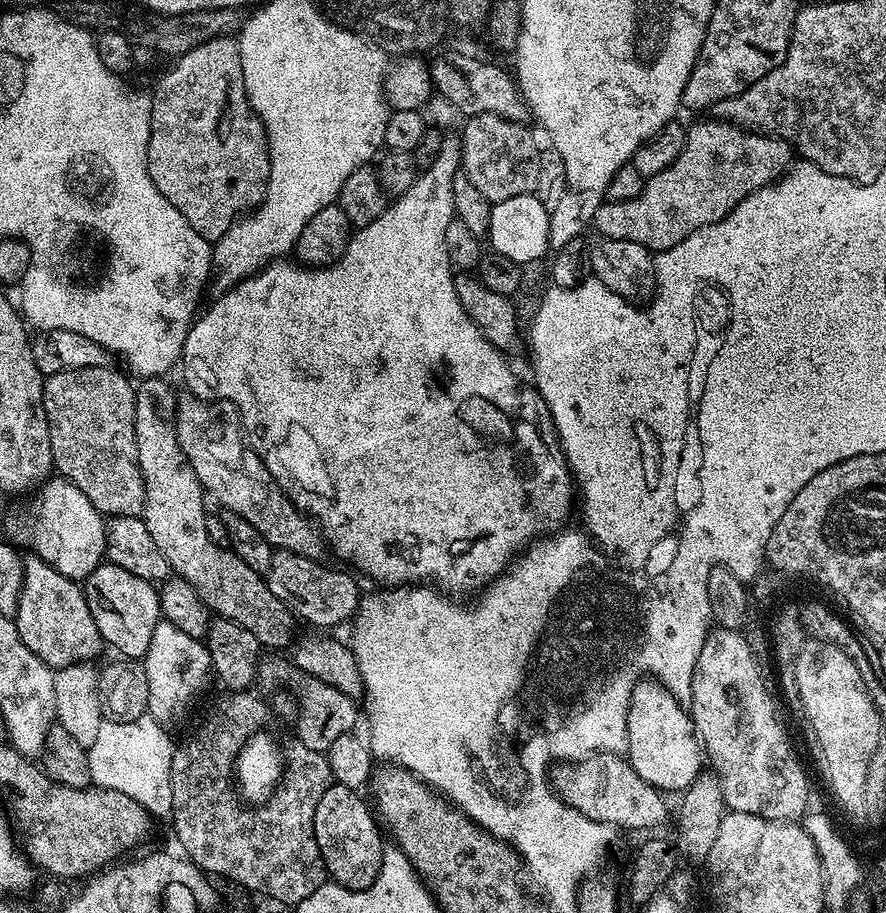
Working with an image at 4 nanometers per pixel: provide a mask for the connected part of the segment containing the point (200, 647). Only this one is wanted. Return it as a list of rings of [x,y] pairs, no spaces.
[[[162,618],[154,626],[148,652],[142,658],[146,678],[149,682],[148,709],[152,719],[168,722],[192,700],[195,692],[200,692],[212,672],[212,659],[208,645],[203,639],[196,639]]]

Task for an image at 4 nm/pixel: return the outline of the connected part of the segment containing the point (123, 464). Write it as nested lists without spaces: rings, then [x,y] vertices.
[[[115,367],[106,368],[66,368],[60,373],[49,375],[44,382],[44,391],[48,394],[48,406],[46,418],[48,419],[48,429],[50,430],[50,446],[56,444],[56,450],[52,453],[52,463],[60,460],[59,466],[55,471],[65,480],[78,486],[80,490],[90,499],[90,502],[101,515],[120,517],[137,516],[139,517],[144,510],[144,480],[141,478],[141,470],[137,466],[136,454],[136,389],[133,381],[128,381],[120,372],[115,372]]]

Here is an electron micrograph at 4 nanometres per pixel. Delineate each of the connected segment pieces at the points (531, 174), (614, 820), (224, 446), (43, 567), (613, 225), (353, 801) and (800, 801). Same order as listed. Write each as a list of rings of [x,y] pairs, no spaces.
[[[494,113],[469,116],[464,122],[464,132],[459,133],[460,162],[470,182],[478,186],[478,194],[490,202],[497,202],[537,191],[540,152],[523,123],[507,120]]]
[[[595,752],[579,761],[559,763],[552,774],[556,792],[565,803],[582,814],[619,829],[644,830],[666,818],[663,795],[654,798],[648,783],[634,770],[631,761],[614,752]]]
[[[181,395],[176,401],[176,433],[178,442],[194,470],[200,479],[200,487],[204,489],[209,497],[212,496],[229,512],[236,512],[266,542],[270,542],[273,549],[284,552],[294,552],[299,556],[304,556],[307,560],[323,561],[324,548],[326,552],[326,537],[319,527],[305,513],[301,512],[295,504],[289,500],[288,495],[284,493],[277,485],[276,479],[266,470],[264,461],[255,451],[248,450],[242,429],[235,420],[235,413],[228,408],[226,410],[210,410],[203,408],[201,402],[194,396]]]
[[[28,554],[23,557],[24,586],[20,590],[20,601],[14,621],[18,639],[29,649],[35,659],[41,660],[49,669],[59,670],[68,664],[92,662],[102,647],[102,639],[94,614],[91,613],[85,589],[77,581],[66,578],[54,566],[50,566],[38,555]]]
[[[719,118],[707,119],[698,121],[689,132],[686,132],[684,149],[674,158],[674,162],[670,162],[670,166],[647,177],[644,188],[637,196],[628,199],[618,198],[613,204],[611,202],[601,204],[594,221],[594,228],[600,231],[597,233],[601,237],[610,240],[629,240],[649,250],[672,248],[699,228],[706,228],[726,218],[726,214],[736,209],[738,202],[742,202],[759,188],[775,183],[793,163],[792,145],[786,140],[781,140],[779,136],[741,128],[739,124]]]
[[[337,782],[329,784],[326,794],[318,798],[318,806],[314,810],[314,834],[318,842],[320,856],[324,859],[324,867],[327,875],[344,888],[368,888],[374,882],[374,878],[384,865],[384,853],[386,845],[376,829],[377,817],[370,807],[369,801],[360,797],[361,793],[355,788],[347,788]]]
[[[716,626],[711,629],[706,638],[706,642],[702,646],[702,654],[698,656],[696,669],[692,675],[692,691],[690,699],[692,699],[692,708],[690,704],[690,715],[692,724],[696,728],[696,735],[700,737],[700,743],[703,751],[712,759],[711,767],[714,769],[715,775],[720,778],[720,785],[724,791],[725,805],[731,811],[741,812],[742,814],[754,814],[761,816],[765,820],[782,820],[785,822],[796,822],[801,819],[809,811],[808,805],[808,776],[804,773],[804,764],[796,757],[796,752],[792,749],[792,740],[788,737],[788,732],[784,729],[784,724],[780,721],[780,716],[776,713],[776,704],[772,701],[772,696],[768,693],[768,688],[764,685],[764,672],[760,669],[760,664],[756,661],[756,652],[748,645],[746,635],[741,634],[734,629],[726,629]]]

